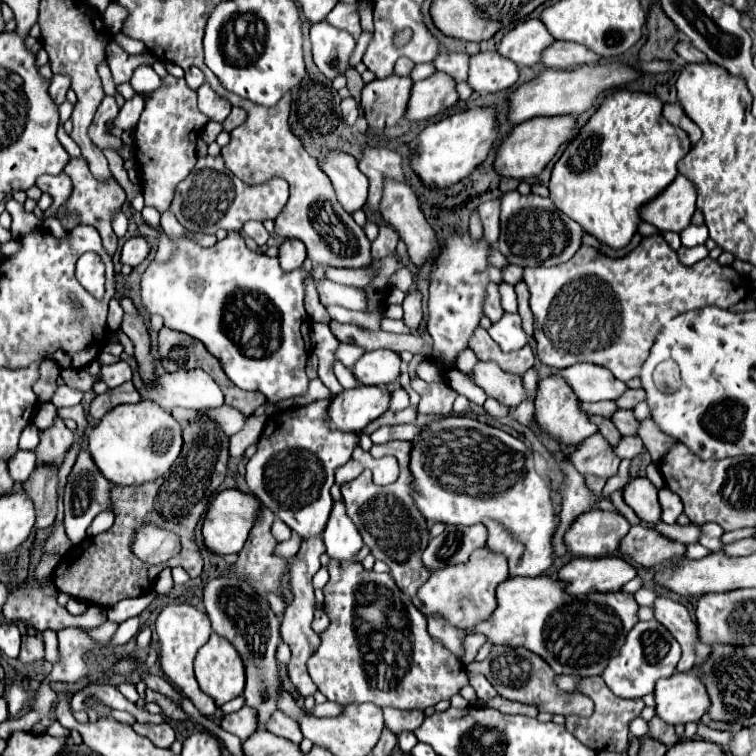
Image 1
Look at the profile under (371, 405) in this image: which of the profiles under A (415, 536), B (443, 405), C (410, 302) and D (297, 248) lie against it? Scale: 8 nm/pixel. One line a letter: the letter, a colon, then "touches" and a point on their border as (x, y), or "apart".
A: apart
B: apart
C: apart
D: apart

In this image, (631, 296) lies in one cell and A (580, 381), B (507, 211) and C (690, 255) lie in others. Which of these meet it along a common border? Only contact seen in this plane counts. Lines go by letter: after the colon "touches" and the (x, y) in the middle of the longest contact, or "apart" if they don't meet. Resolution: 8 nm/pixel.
A: touches (590, 363)
B: touches (553, 265)
C: touches (685, 264)

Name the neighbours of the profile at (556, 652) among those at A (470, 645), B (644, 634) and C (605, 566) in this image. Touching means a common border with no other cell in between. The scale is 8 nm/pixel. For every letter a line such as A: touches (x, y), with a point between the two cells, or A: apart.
A: touches (480, 633)
B: touches (620, 648)
C: touches (583, 593)

